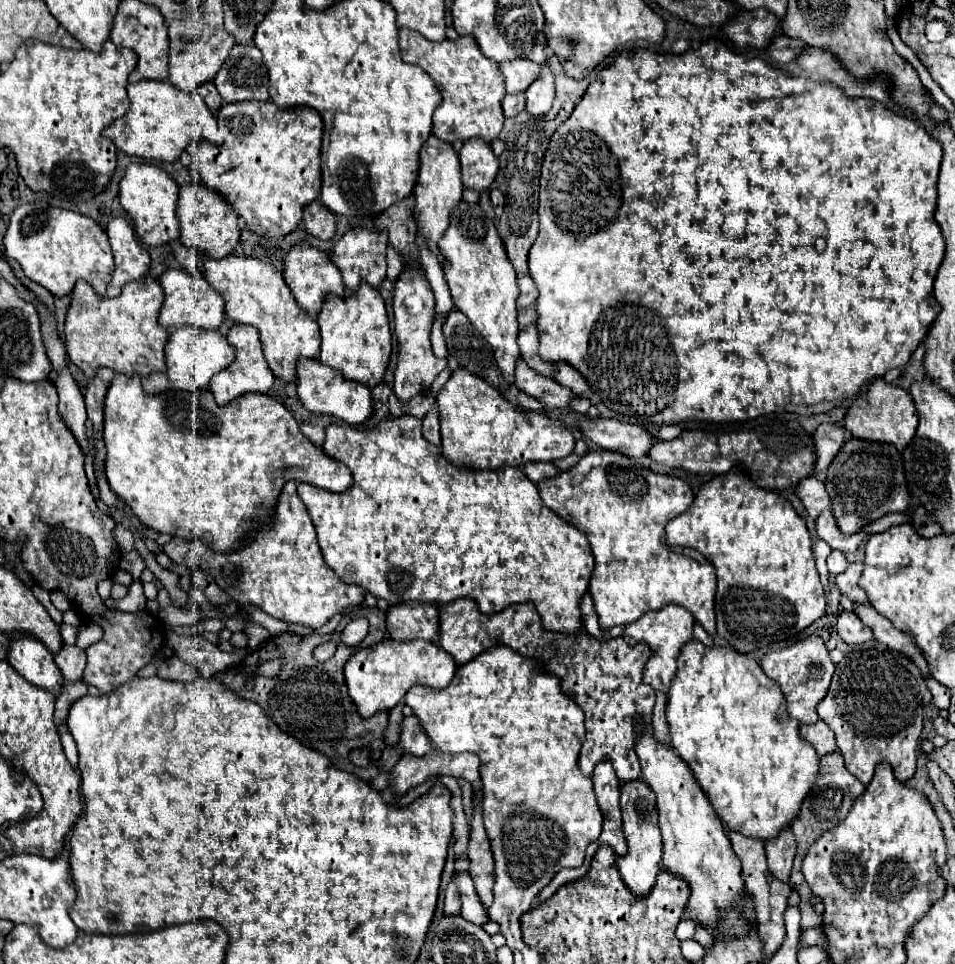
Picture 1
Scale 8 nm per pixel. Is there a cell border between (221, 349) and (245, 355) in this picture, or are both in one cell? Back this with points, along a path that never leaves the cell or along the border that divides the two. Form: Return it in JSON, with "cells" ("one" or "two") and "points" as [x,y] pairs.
{"cells":"two","points":[[209,388],[212,377],[215,377],[220,371],[227,369],[234,362],[235,347],[230,345],[227,337]]}

